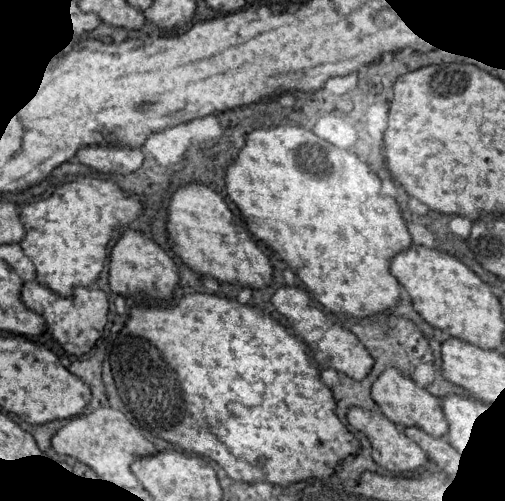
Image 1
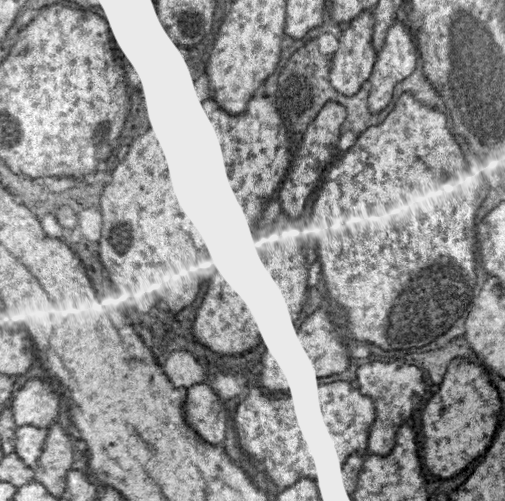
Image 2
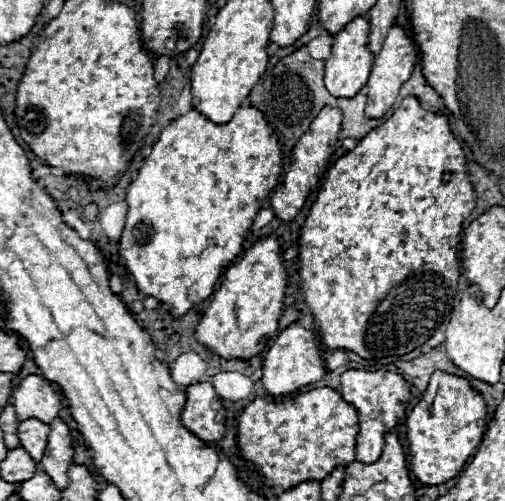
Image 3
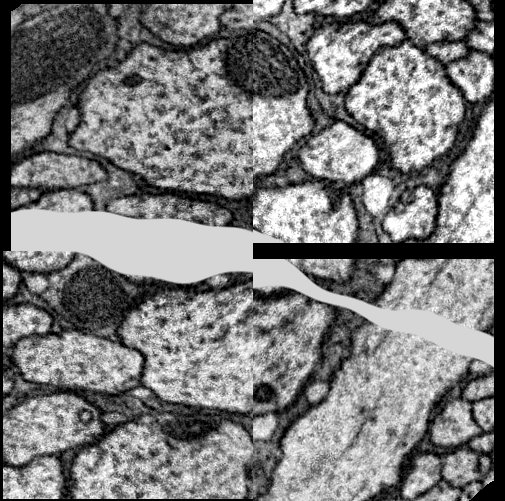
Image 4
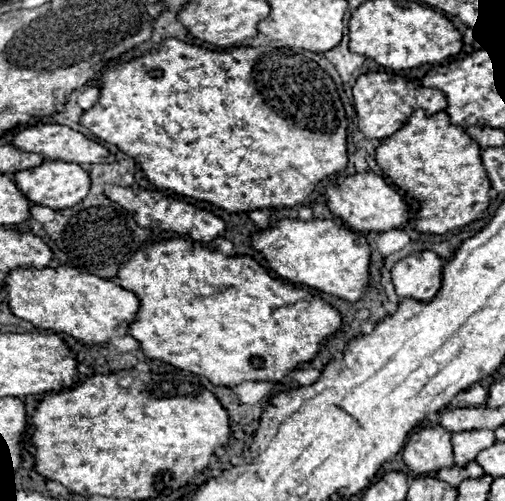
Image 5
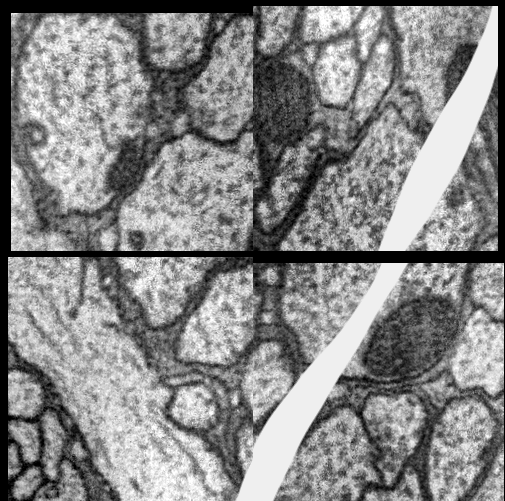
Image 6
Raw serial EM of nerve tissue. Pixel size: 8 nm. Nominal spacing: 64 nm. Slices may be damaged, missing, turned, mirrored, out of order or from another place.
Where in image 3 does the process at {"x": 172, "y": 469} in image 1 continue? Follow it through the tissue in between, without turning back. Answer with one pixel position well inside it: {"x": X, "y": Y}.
{"x": 491, "y": 247}

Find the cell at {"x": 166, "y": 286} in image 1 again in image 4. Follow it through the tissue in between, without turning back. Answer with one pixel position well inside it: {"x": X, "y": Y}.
{"x": 338, "y": 152}

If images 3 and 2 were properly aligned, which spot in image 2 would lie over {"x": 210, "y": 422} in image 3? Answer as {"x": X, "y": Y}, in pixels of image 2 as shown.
{"x": 211, "y": 422}

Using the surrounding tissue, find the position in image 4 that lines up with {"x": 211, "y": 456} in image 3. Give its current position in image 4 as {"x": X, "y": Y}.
{"x": 452, "y": 187}

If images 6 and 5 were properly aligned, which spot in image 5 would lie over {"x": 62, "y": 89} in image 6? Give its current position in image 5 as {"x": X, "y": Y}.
{"x": 118, "y": 453}

